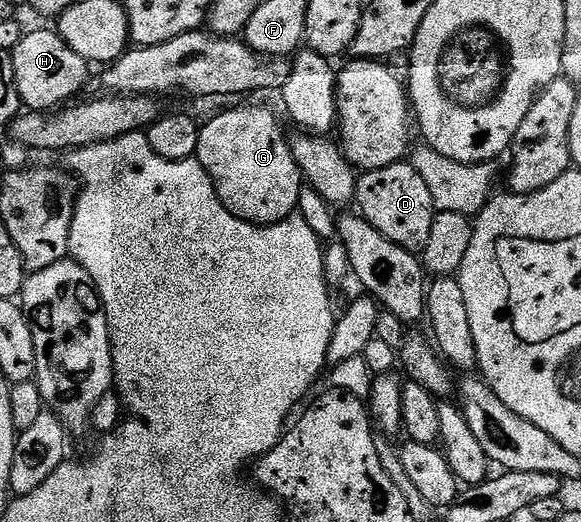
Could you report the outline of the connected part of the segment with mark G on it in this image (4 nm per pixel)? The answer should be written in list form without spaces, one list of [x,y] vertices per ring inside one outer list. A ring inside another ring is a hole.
[[[249,104],[246,108],[233,108],[230,112],[221,112],[200,125],[196,160],[207,170],[223,206],[231,210],[240,220],[252,224],[278,224],[298,211],[297,203],[301,200],[303,177],[301,168],[295,162],[290,137],[285,137],[277,116],[269,108],[260,108]]]

